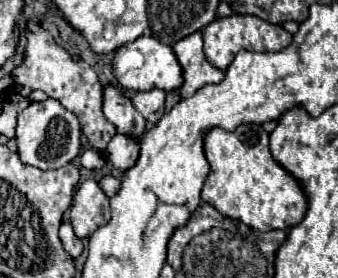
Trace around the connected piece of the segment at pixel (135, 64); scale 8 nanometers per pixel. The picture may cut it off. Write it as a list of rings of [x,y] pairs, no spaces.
[[[138,37],[132,43],[122,45],[112,61],[112,71],[116,77],[116,83],[124,91],[150,91],[150,89],[162,89],[162,91],[174,91],[178,89],[182,77],[180,77],[180,65],[172,53],[172,49],[154,37]]]

